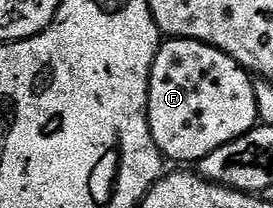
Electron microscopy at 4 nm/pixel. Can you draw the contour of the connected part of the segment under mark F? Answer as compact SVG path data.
M174 38L161 42L150 73L148 124L165 160L172 162L173 159L176 165L199 164L200 159L214 153L214 149L242 137L257 126L253 82L253 76L239 63L234 62L226 52L208 43L200 43L196 39Z

